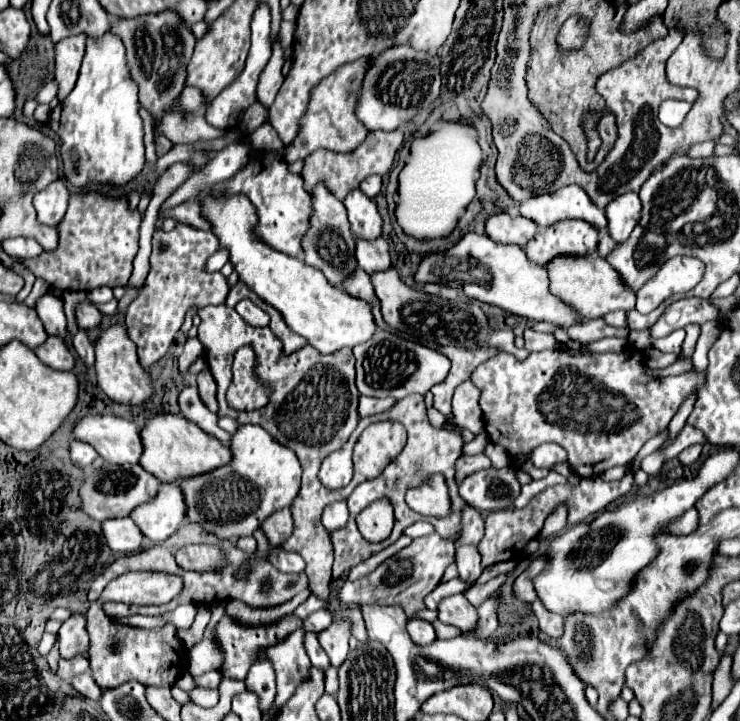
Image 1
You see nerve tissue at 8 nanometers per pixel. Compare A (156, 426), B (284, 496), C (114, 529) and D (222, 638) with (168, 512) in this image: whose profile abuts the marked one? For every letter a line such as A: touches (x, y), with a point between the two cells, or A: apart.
A: touches (169, 482)
B: touches (184, 500)
C: touches (138, 527)
D: apart

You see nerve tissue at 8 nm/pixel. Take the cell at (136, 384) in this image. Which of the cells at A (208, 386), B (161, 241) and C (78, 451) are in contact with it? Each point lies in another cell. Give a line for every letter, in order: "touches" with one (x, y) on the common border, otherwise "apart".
A: apart
B: touches (135, 346)
C: apart

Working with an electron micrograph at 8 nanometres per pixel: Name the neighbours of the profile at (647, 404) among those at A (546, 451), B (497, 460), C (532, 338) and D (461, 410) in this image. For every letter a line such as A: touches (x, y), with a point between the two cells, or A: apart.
A: touches (549, 442)
B: touches (502, 447)
C: touches (546, 349)
D: touches (478, 402)

